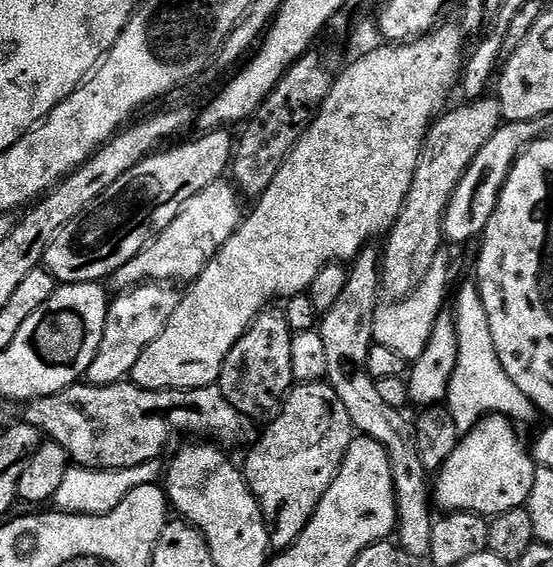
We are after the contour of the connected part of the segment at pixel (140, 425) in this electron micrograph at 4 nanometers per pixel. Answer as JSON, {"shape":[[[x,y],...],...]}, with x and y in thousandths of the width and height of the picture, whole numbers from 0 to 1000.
{"shape":[[[139,675],[89,700],[56,709],[56,748],[85,776],[105,781],[119,795],[125,815],[146,827],[233,827],[266,813],[280,813],[316,771],[335,764],[340,774],[389,774],[400,787],[427,785],[448,764],[450,744],[423,725],[416,704],[401,697],[396,677],[356,686],[259,686],[237,675],[163,679]]]}

